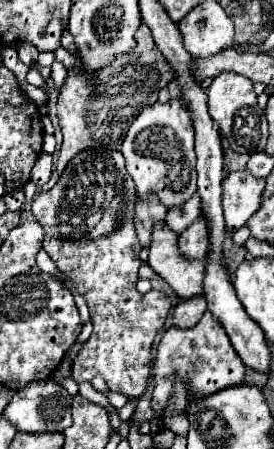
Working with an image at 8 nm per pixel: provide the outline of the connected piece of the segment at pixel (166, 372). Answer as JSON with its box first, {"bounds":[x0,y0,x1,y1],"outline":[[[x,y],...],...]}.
{"bounds":[151,311,247,429],"outline":[[[205,311],[205,315],[195,327],[189,329],[169,327],[163,333],[161,343],[157,345],[153,361],[153,383],[155,383],[151,397],[153,419],[157,419],[161,423],[161,429],[165,429],[165,409],[173,397],[175,381],[183,383],[189,401],[197,401],[213,393],[219,393],[221,389],[241,385],[245,381],[245,371],[247,367],[233,349],[225,329],[219,325],[219,321],[213,319],[209,311]]]}

